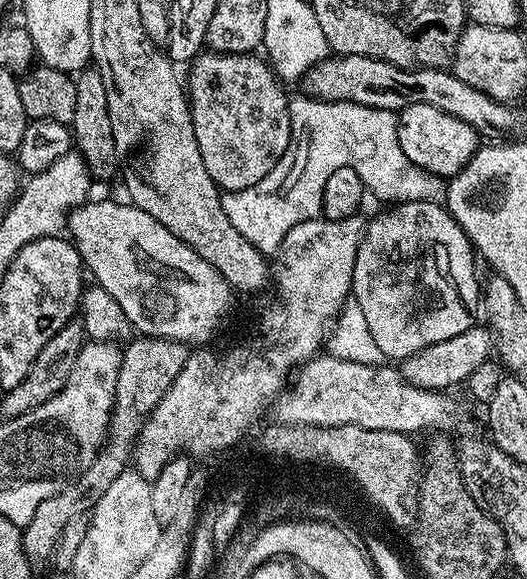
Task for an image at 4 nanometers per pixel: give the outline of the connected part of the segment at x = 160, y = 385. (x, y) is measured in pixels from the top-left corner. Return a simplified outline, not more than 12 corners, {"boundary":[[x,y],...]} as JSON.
{"boundary":[[186,343],[122,348],[106,447],[22,528],[28,559],[52,558],[128,470],[151,410],[185,369]]}

